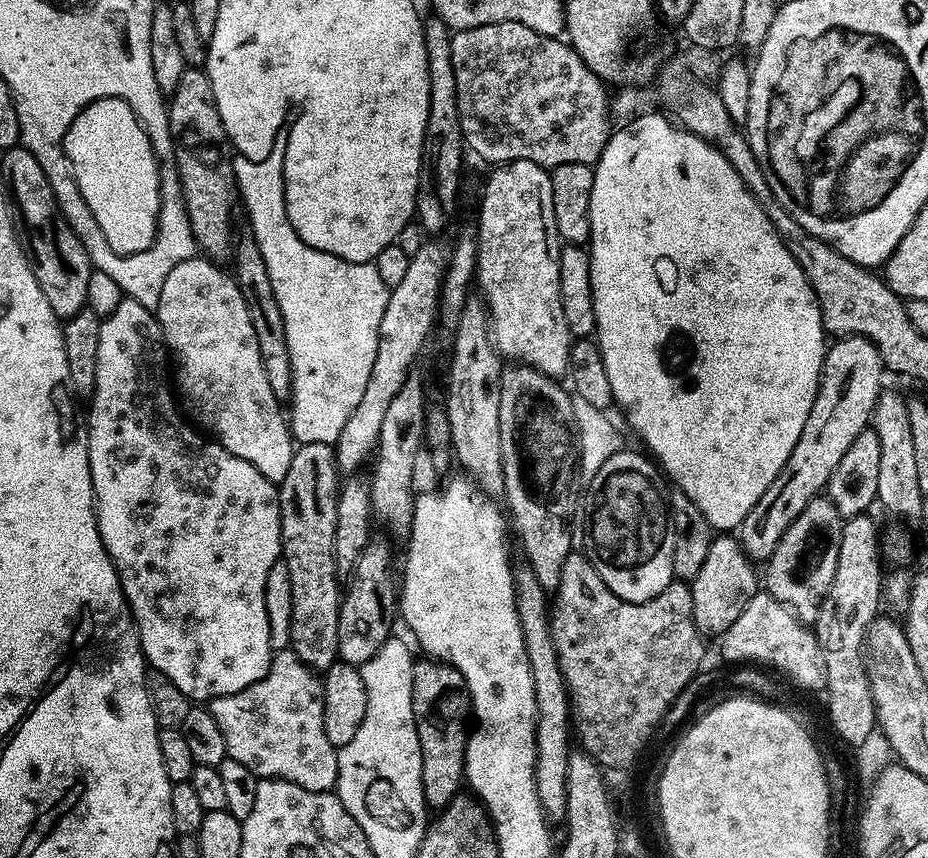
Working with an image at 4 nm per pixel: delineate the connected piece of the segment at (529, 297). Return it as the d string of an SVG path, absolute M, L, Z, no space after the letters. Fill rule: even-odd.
M515 160L509 164L501 164L495 169L496 172L484 184L484 197L480 200L480 224L478 223L478 239L480 249L478 250L478 262L476 263L475 283L480 284L479 295L482 297L487 309L490 321L490 335L493 345L505 361L517 364L528 364L534 370L553 378L560 378L568 372L568 350L570 347L570 333L565 315L562 314L562 299L559 293L559 258L562 249L562 241L556 235L554 226L554 194L552 193L552 177L549 169L539 168L534 162Z

